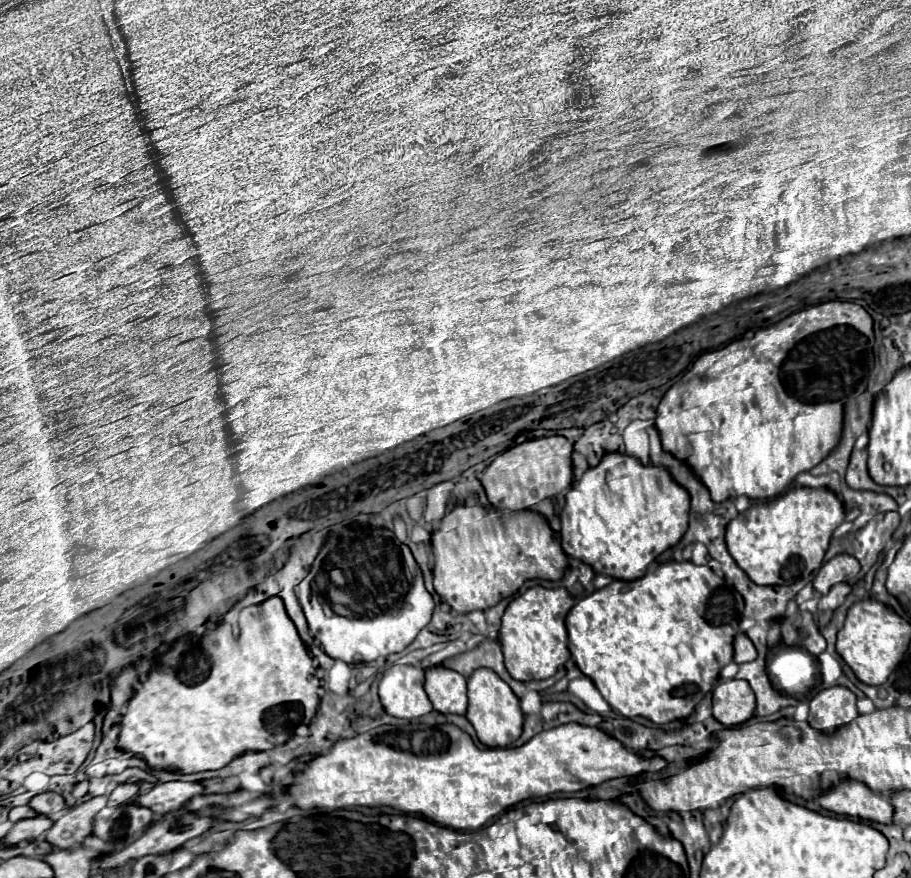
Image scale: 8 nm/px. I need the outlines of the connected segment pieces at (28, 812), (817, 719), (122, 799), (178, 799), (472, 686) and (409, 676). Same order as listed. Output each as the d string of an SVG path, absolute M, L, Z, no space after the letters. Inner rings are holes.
M17 806L17 808L11 808L11 812L9 812L9 820L13 824L19 820L25 820L25 818L35 818L35 816L37 816L37 812L29 806Z
M833 686L821 690L811 702L809 702L809 724L815 730L821 730L825 734L833 734L839 726L853 722L857 712L857 696L843 686Z
M121 784L121 786L117 786L111 794L109 794L109 800L107 800L107 806L111 806L111 808L115 808L115 806L119 806L119 804L127 804L129 800L133 800L135 796L137 796L137 792L139 792L139 786L137 784Z
M165 782L165 784L155 784L153 790L147 794L139 794L133 804L135 806L145 806L157 816L167 816L173 810L179 810L185 806L185 802L191 796L197 796L203 792L203 786L197 782Z
M489 668L475 670L467 680L467 692L469 692L469 708L467 708L467 720L473 724L477 738L489 746L489 748L507 748L515 740L519 740L523 732L525 714L521 710L519 698L513 694L513 690Z
M391 666L379 684L381 704L397 718L419 718L433 710L425 692L425 672L417 666Z

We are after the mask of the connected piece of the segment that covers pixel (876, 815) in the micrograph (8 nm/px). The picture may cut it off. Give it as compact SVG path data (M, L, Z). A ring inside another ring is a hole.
M845 780L835 788L827 790L817 802L835 814L863 818L881 824L893 824L893 804L889 798L871 792L863 782Z

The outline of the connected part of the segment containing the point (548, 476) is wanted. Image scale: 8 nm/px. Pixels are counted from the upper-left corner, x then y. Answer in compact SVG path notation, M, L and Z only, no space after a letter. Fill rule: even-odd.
M563 436L527 440L501 452L481 476L489 502L499 510L527 510L545 498L565 492L573 484L571 452L573 444Z

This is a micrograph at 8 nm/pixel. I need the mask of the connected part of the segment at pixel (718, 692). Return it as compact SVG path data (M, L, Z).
M745 680L719 682L713 690L713 718L723 726L739 726L755 714L755 694Z

